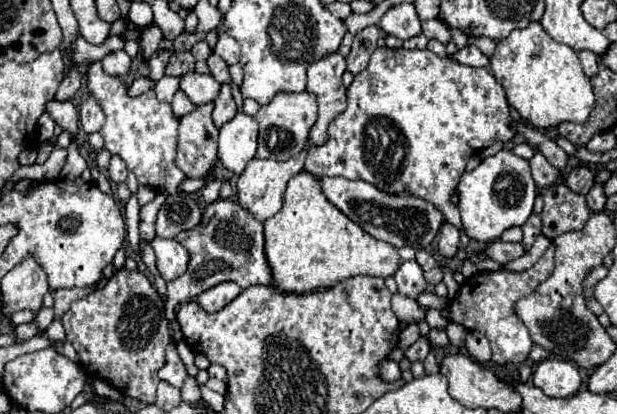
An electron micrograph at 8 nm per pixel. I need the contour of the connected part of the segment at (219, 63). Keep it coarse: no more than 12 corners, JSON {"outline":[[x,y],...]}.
{"outline":[[217,54],[207,64],[215,80],[231,82],[229,68]]}

